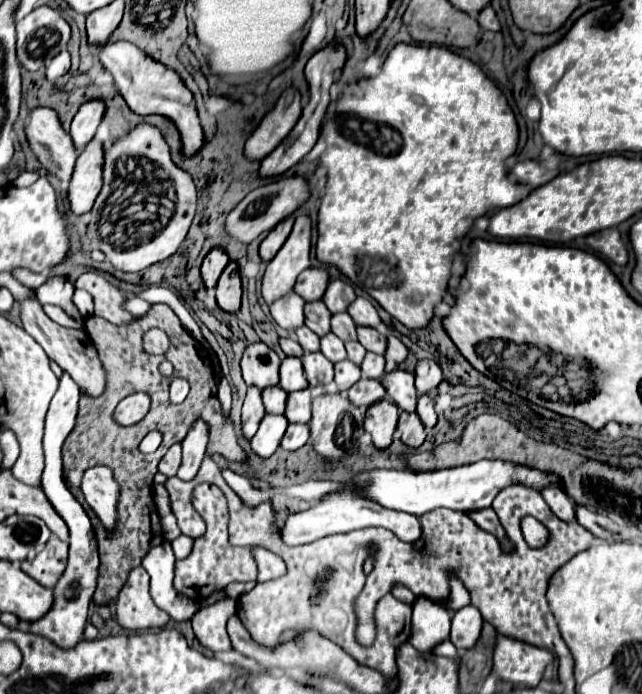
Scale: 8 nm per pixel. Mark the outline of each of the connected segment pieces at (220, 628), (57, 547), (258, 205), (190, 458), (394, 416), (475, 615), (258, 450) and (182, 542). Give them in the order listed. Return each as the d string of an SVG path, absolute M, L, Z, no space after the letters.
M224 599L210 607L200 607L192 617L192 627L198 641L212 651L230 651L230 637L226 633L226 621L232 611L222 607L236 607L236 601Z
M52 535L44 551L40 551L32 561L28 559L22 561L22 569L30 573L30 577L34 577L40 585L52 587L62 575L66 567L66 559L68 559L68 543L58 541L58 537Z
M292 175L292 177L280 177L272 183L260 185L256 187L252 193L248 193L240 205L228 215L226 219L226 231L228 235L236 237L242 243L250 243L256 237L272 231L282 219L286 219L288 215L292 215L296 209L300 209L310 197L310 185L304 177L300 175Z
M198 419L194 421L194 425L190 427L190 433L182 441L184 457L178 469L180 479L190 481L192 477L196 477L200 463L206 457L206 445L208 445L208 425L202 419Z
M386 399L376 403L372 409L366 411L364 429L372 435L372 443L378 449L386 449L392 443L392 433L398 421L398 407Z
M466 605L460 611L454 613L452 617L452 633L450 633L450 641L458 647L458 649L470 649L474 647L474 643L480 637L482 631L482 615L478 613L478 609L474 605Z
M266 415L260 423L258 433L250 441L252 451L260 457L270 457L280 447L286 427L288 427L288 421L284 415Z
M180 535L172 541L172 549L177 560L186 558L192 551L194 539L188 535Z

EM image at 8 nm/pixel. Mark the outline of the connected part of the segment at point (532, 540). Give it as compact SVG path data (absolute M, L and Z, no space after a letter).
M524 517L522 519L522 533L524 533L524 539L530 547L542 547L546 545L546 539L548 539L548 529L534 517Z

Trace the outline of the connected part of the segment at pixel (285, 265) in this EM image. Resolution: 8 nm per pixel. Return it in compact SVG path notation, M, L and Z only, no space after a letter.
M308 215L296 217L294 229L278 255L268 263L262 279L262 297L268 305L294 289L296 277L310 267L312 247L312 219Z

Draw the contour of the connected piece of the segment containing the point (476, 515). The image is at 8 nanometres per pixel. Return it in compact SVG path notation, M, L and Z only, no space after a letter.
M492 507L478 509L478 511L470 511L470 513L466 513L466 515L470 515L470 519L472 519L478 527L482 527L484 531L488 531L488 533L492 533L492 535L498 535L498 539L500 539L504 551L514 549L512 543L508 541L506 533L504 533L504 529L502 529L502 525L500 525L500 521L498 521L498 515L494 513Z

